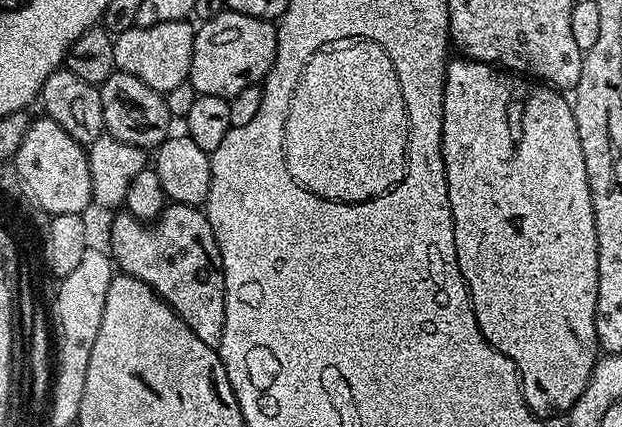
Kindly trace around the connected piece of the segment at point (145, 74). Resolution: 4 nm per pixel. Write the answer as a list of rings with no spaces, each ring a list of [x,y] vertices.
[[[181,19],[147,27],[135,25],[113,36],[115,68],[124,73],[132,73],[132,77],[140,77],[148,89],[163,93],[176,89],[176,85],[190,78],[195,28],[188,24],[186,19]]]

